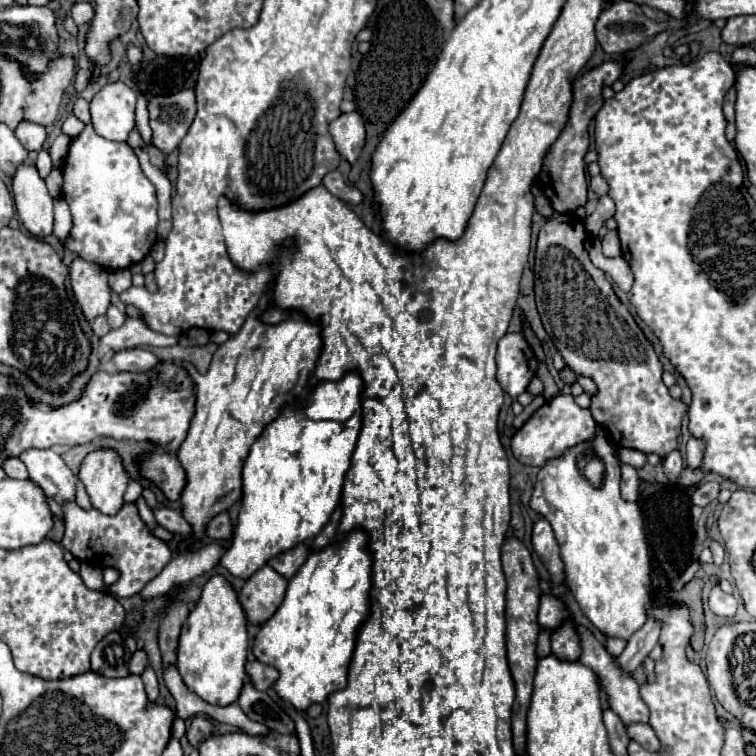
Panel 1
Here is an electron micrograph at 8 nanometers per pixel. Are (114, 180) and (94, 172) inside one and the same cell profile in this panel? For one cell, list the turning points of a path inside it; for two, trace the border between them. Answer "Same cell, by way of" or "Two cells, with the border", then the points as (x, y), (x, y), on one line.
Same cell, by way of (104, 172)

